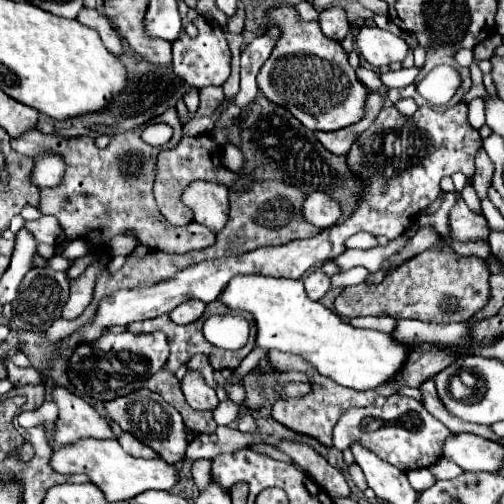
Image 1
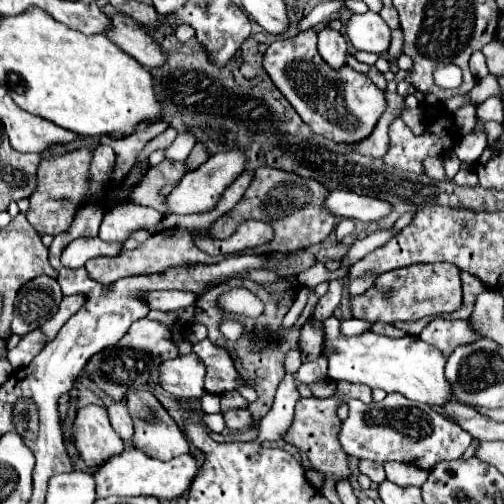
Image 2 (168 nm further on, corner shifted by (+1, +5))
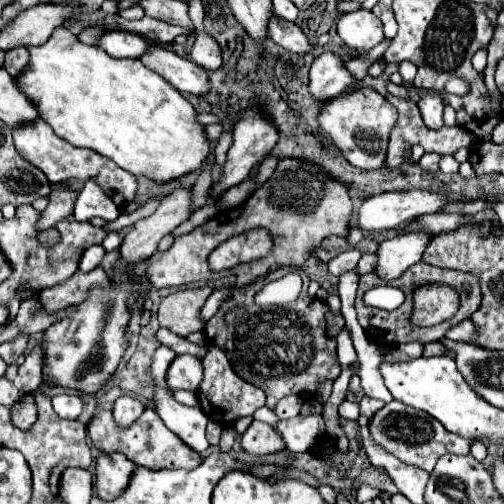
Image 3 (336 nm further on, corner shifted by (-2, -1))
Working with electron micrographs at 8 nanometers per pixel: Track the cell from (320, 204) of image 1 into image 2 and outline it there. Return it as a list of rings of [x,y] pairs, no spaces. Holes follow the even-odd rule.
[[[332,190],[324,200],[324,210],[328,210],[336,218],[340,216],[372,222],[384,218],[392,210],[392,206],[372,196],[352,194],[348,190]]]

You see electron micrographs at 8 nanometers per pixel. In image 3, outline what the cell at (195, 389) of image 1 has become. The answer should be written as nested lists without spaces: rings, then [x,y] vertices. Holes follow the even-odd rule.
[[[181,354],[173,360],[169,372],[167,372],[167,384],[173,390],[191,390],[199,386],[199,380],[203,378],[203,366],[201,360],[191,354]]]

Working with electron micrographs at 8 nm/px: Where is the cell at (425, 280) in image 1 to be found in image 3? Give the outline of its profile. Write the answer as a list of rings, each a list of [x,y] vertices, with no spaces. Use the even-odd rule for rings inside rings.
[[[421,286],[415,290],[415,324],[435,326],[449,318],[459,308],[459,294],[447,286]]]

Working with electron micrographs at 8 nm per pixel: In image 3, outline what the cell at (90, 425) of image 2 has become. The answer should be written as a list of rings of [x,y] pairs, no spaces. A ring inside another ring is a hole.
[[[123,454],[97,458],[97,492],[103,500],[115,500],[127,488],[131,474],[135,472],[135,464],[129,462]]]

